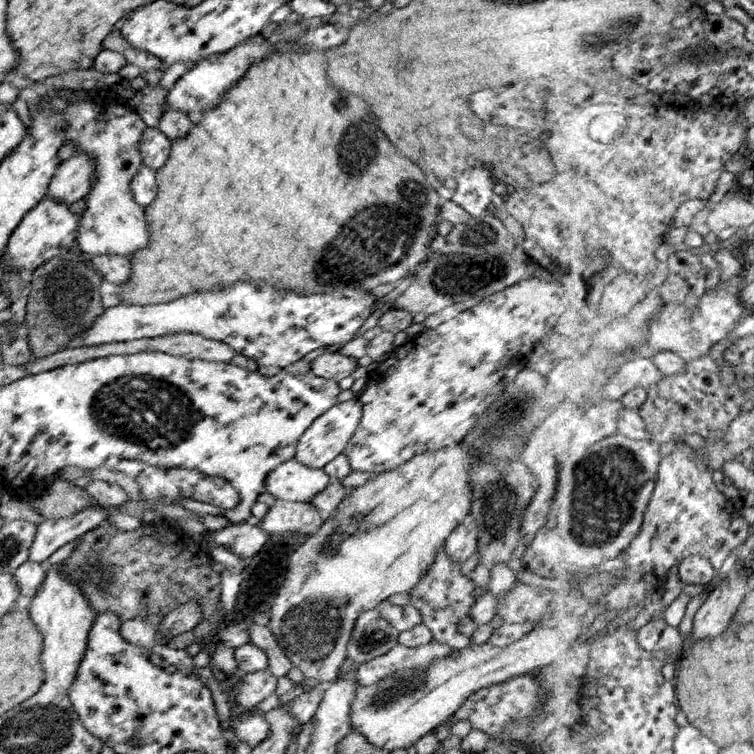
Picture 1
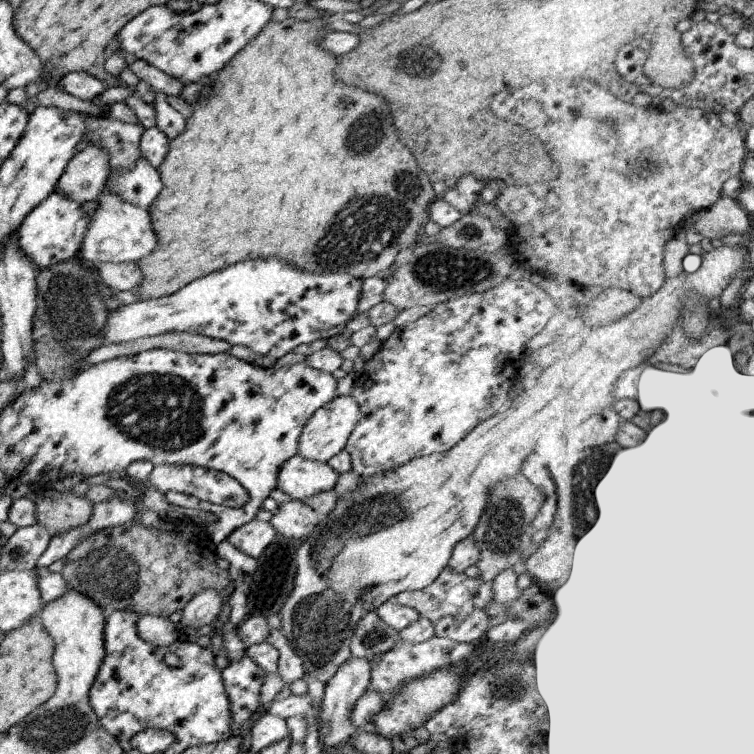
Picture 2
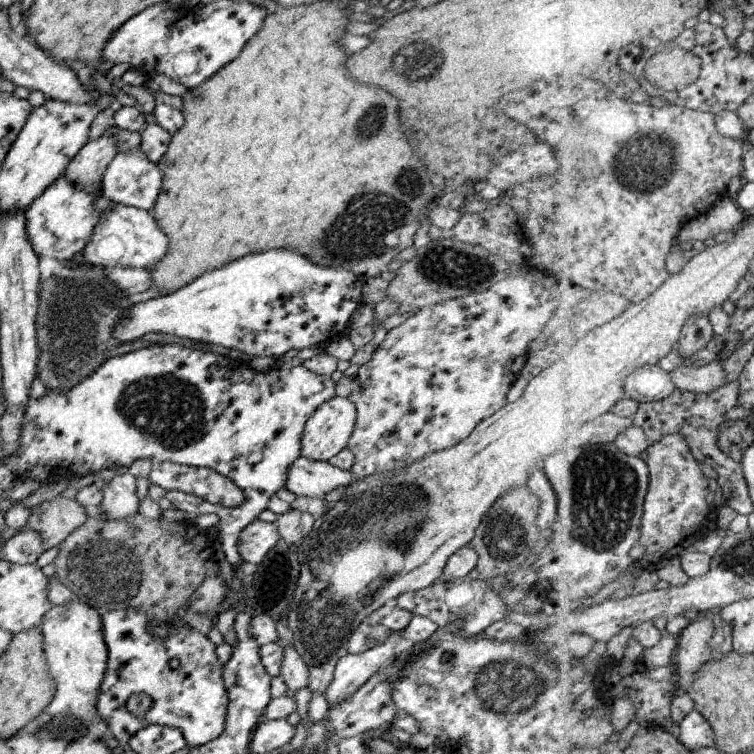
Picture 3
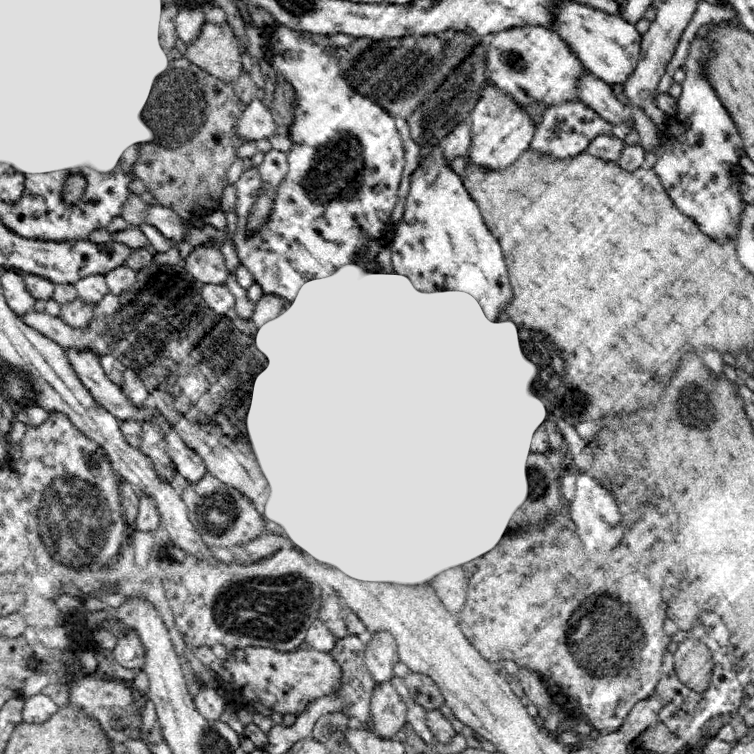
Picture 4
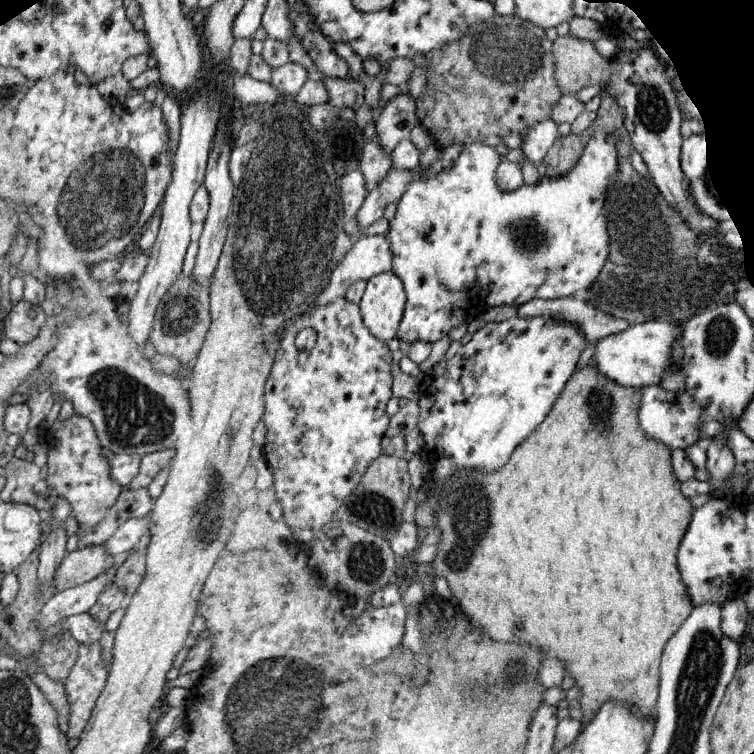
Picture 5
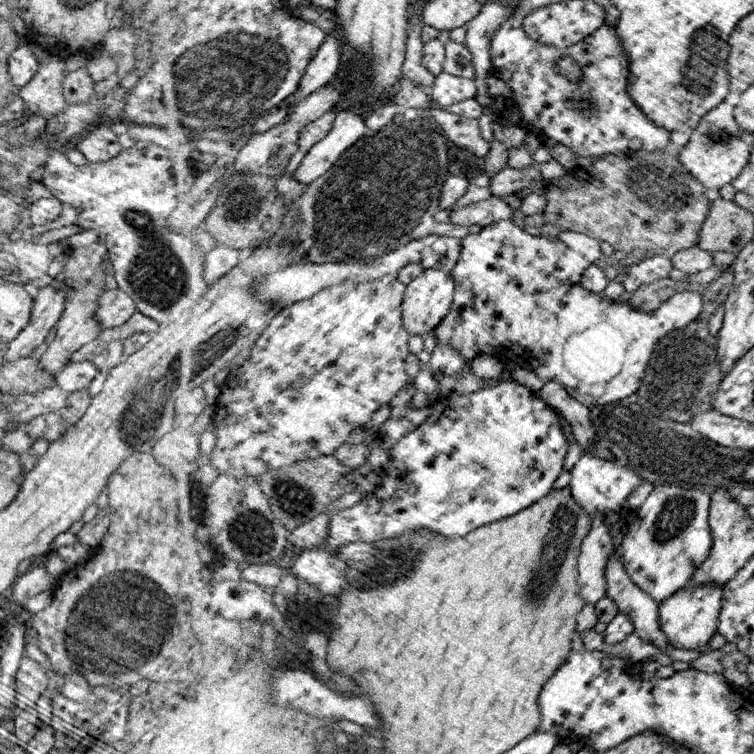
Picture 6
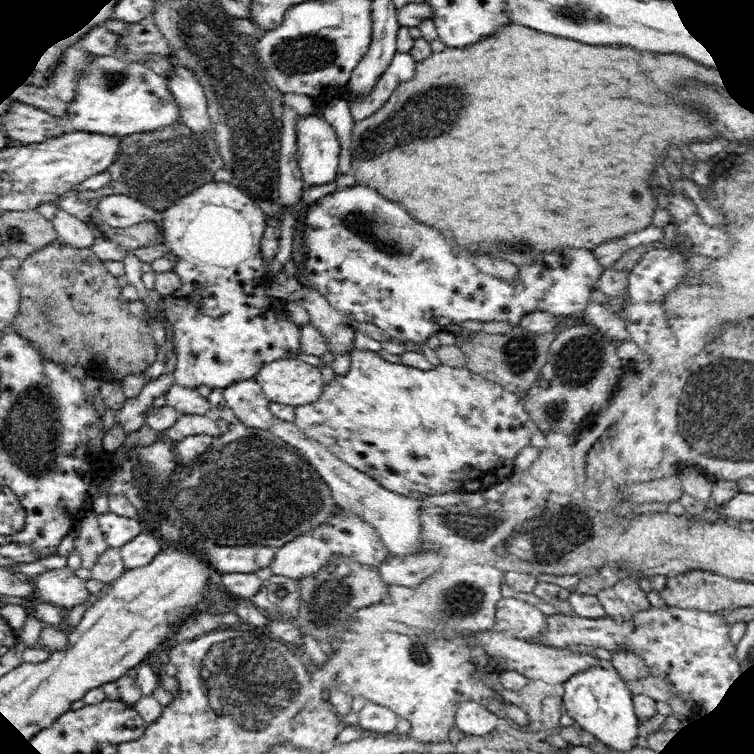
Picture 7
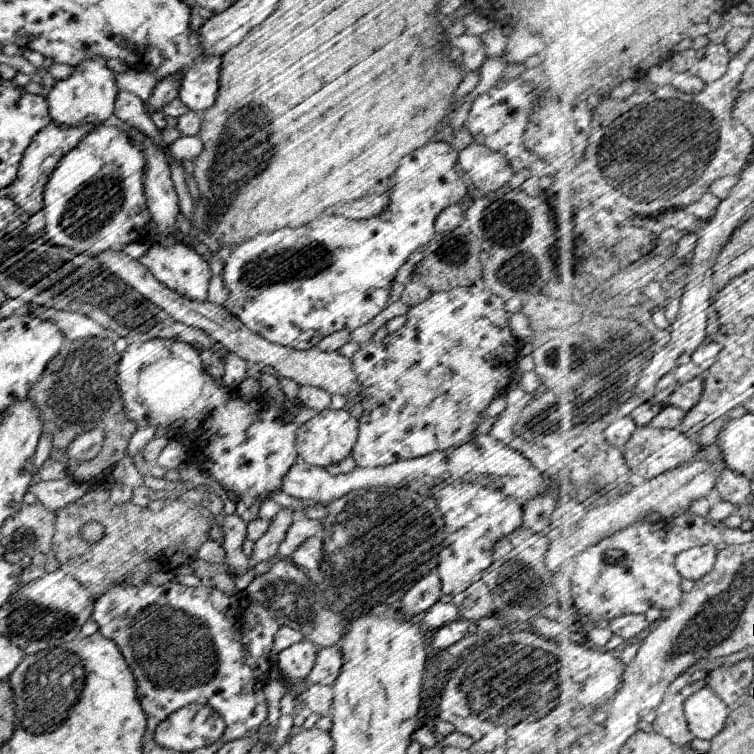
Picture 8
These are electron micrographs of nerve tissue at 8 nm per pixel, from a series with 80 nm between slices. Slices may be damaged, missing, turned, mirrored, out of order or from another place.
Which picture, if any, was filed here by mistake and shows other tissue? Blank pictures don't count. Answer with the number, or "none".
none

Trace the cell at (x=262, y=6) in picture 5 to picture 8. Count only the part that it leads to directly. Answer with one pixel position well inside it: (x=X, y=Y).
(x=305, y=750)

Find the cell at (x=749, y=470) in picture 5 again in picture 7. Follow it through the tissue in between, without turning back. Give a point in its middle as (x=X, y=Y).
(x=371, y=66)

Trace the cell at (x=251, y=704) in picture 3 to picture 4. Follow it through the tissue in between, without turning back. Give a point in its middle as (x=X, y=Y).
(x=60, y=262)

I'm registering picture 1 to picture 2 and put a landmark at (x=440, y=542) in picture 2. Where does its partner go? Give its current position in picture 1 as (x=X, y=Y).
(x=432, y=539)

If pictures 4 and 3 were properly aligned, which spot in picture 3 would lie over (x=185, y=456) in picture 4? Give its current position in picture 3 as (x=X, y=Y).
(x=449, y=572)

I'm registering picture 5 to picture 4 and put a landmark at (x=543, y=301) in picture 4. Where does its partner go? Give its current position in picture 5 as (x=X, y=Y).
(x=517, y=486)

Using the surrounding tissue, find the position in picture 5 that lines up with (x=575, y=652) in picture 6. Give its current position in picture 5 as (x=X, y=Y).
(x=684, y=513)

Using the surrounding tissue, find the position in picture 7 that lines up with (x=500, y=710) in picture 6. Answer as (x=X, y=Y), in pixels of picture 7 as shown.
(x=526, y=60)

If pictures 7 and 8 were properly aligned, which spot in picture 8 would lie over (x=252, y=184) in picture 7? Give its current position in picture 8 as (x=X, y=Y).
(x=148, y=330)

